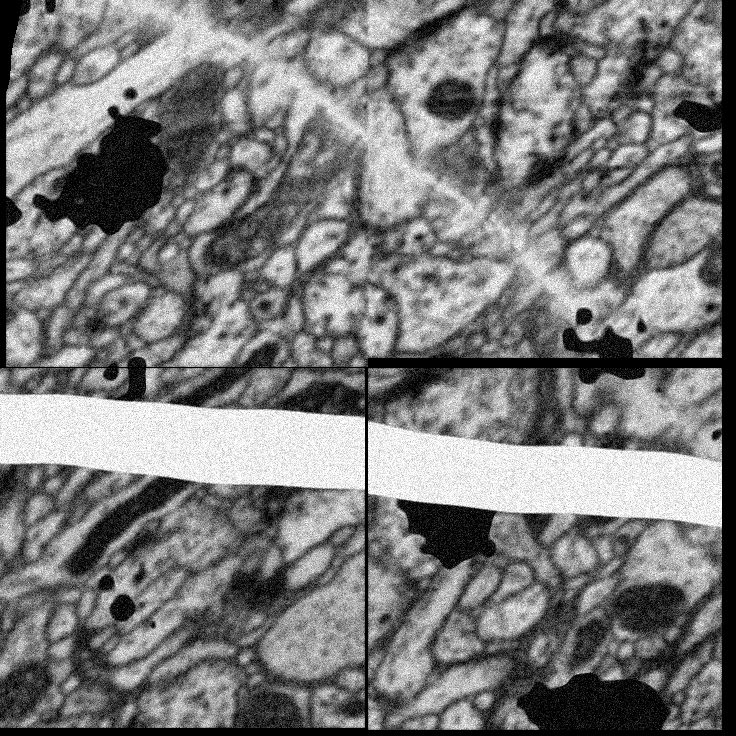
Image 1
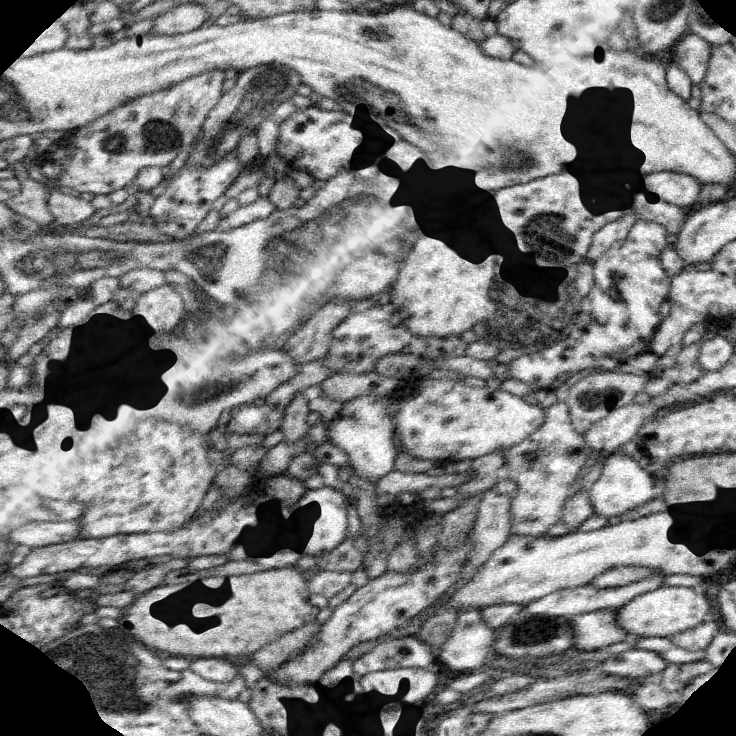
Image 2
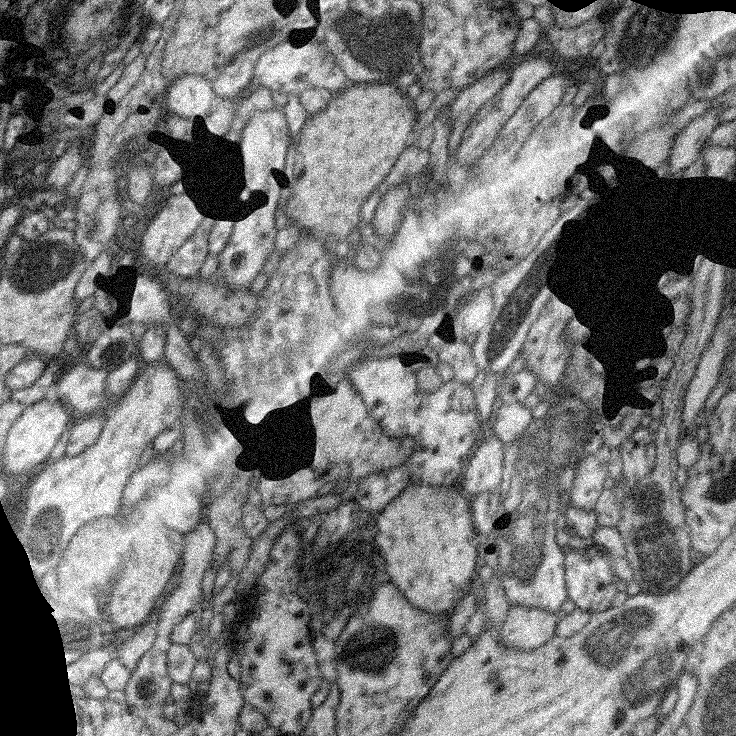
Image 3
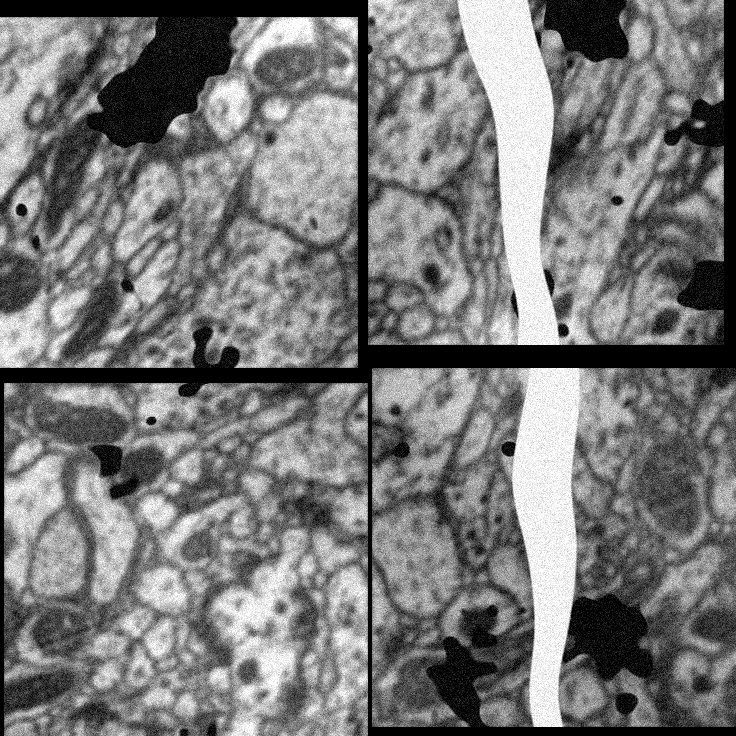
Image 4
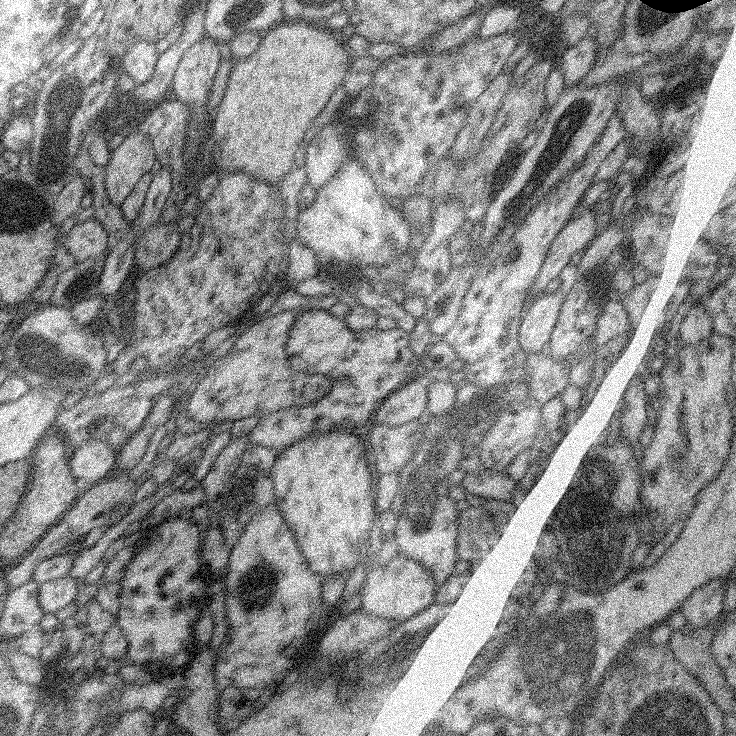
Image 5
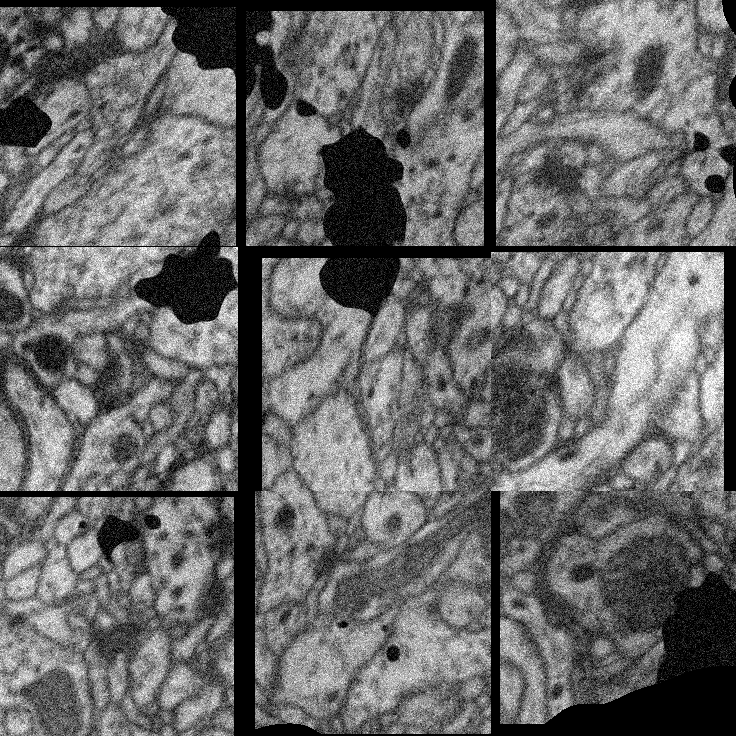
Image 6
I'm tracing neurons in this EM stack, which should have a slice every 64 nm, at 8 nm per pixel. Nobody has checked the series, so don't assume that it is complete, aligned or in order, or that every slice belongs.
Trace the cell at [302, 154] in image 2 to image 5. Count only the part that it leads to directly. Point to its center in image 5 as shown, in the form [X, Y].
[480, 543]

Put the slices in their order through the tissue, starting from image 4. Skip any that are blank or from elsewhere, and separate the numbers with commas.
4, 6, 5, 1, 3, 2

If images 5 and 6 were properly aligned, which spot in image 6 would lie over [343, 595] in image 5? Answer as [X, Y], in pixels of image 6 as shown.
[351, 522]

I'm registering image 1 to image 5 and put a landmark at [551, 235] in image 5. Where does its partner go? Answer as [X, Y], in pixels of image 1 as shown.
[120, 388]

